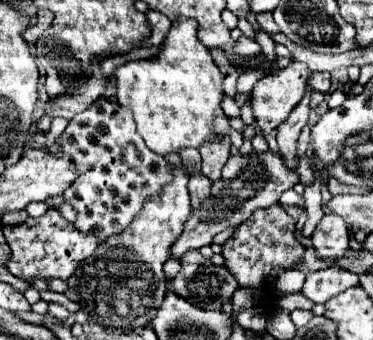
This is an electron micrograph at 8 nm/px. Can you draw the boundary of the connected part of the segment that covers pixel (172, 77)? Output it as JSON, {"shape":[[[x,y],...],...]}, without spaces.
{"shape":[[[176,17],[162,41],[162,49],[154,57],[142,59],[142,61],[128,61],[114,71],[114,79],[118,87],[118,93],[116,93],[118,103],[122,107],[128,107],[134,113],[134,121],[140,137],[144,139],[148,149],[152,149],[158,155],[174,153],[182,147],[200,147],[202,143],[210,141],[214,135],[230,135],[232,147],[236,149],[242,145],[242,133],[234,131],[228,125],[228,117],[224,117],[220,109],[220,101],[224,95],[222,73],[212,61],[210,51],[198,41],[196,27],[198,27],[196,21],[190,21],[186,17]]]}

